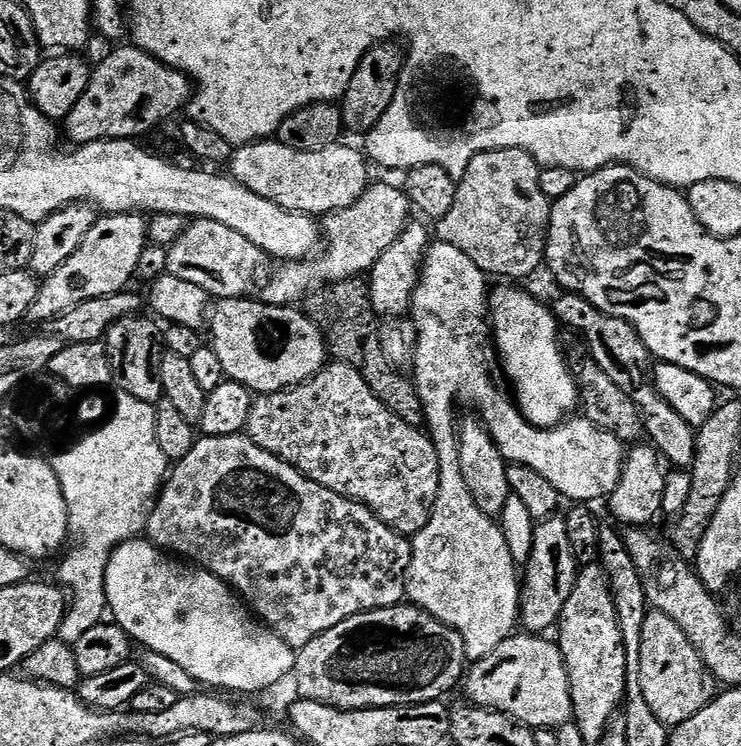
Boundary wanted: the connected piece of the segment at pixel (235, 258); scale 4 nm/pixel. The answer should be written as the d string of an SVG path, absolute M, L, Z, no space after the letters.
M193 219L188 229L168 249L168 275L182 278L182 282L192 282L209 297L229 300L235 296L249 295L252 283L266 261L266 253L254 242L246 242L242 234L222 226L222 222Z

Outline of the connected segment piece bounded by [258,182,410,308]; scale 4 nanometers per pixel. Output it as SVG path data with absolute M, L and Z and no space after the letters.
M369 183L368 189L346 210L331 212L322 220L322 251L306 260L290 260L279 265L280 268L268 280L268 285L258 292L265 304L279 308L295 305L303 301L311 292L316 292L328 284L343 280L355 280L372 271L374 262L390 250L410 223L410 205L403 187L392 184Z

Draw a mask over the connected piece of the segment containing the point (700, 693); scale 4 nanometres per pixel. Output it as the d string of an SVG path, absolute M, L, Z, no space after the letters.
M649 611L642 622L638 667L642 698L646 706L650 706L654 718L669 730L694 718L694 714L698 714L698 710L706 707L717 695L718 681L702 662L698 650L694 650L679 626L661 612Z

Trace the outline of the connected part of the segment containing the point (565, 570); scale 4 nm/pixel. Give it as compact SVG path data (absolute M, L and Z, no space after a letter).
M557 514L549 520L539 521L534 530L534 546L530 550L530 558L522 568L518 620L525 633L544 634L547 633L547 628L557 627L566 606L566 598L570 598L570 590L574 590L576 585L577 575L578 561L566 538L563 515Z

